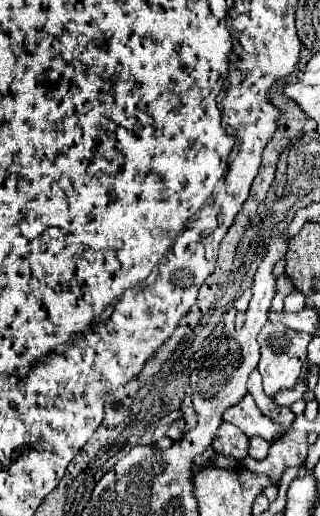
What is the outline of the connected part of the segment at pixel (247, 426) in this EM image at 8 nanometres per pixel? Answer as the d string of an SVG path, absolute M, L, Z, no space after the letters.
M248 393L238 405L230 407L230 411L226 411L226 415L222 415L224 421L236 425L238 429L242 429L248 437L264 437L268 443L274 443L274 435L280 431L280 425L274 423L272 419L268 419L254 403L252 395Z

